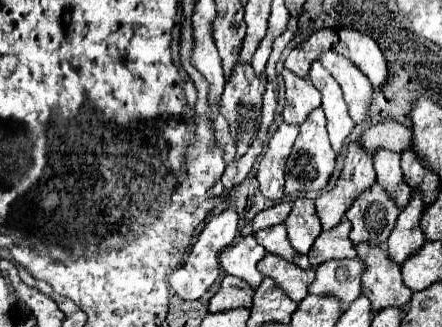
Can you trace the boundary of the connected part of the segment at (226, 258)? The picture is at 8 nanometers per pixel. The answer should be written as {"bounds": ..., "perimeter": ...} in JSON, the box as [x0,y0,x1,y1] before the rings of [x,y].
{"bounds":[221,236,265,290],"perimeter":[[[253,236],[241,238],[235,246],[229,246],[221,252],[221,266],[227,274],[233,274],[241,280],[245,280],[253,290],[261,286],[263,276],[257,270],[257,262],[265,256],[265,250],[257,246]]]}

